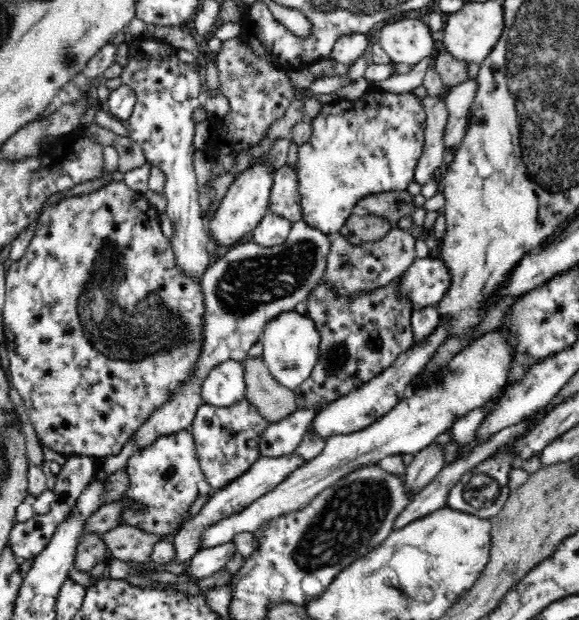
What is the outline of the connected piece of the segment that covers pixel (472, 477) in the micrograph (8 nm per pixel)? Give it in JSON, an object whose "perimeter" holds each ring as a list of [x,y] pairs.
{"perimeter":[[[532,419],[527,424],[526,430],[520,432],[512,442],[506,442],[493,455],[481,460],[475,467],[466,470],[460,477],[460,480],[451,488],[447,505],[450,508],[466,511],[485,519],[492,518],[495,514],[498,514],[511,491],[510,487],[508,487],[508,480],[510,480],[510,472],[517,467],[517,443],[526,439],[529,433],[535,430],[534,426],[537,426],[540,422],[540,419]]]}

